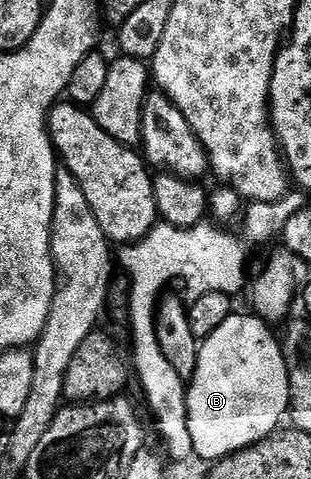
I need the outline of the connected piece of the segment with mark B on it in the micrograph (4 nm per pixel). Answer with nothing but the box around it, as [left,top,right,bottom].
[186,311,290,463]

